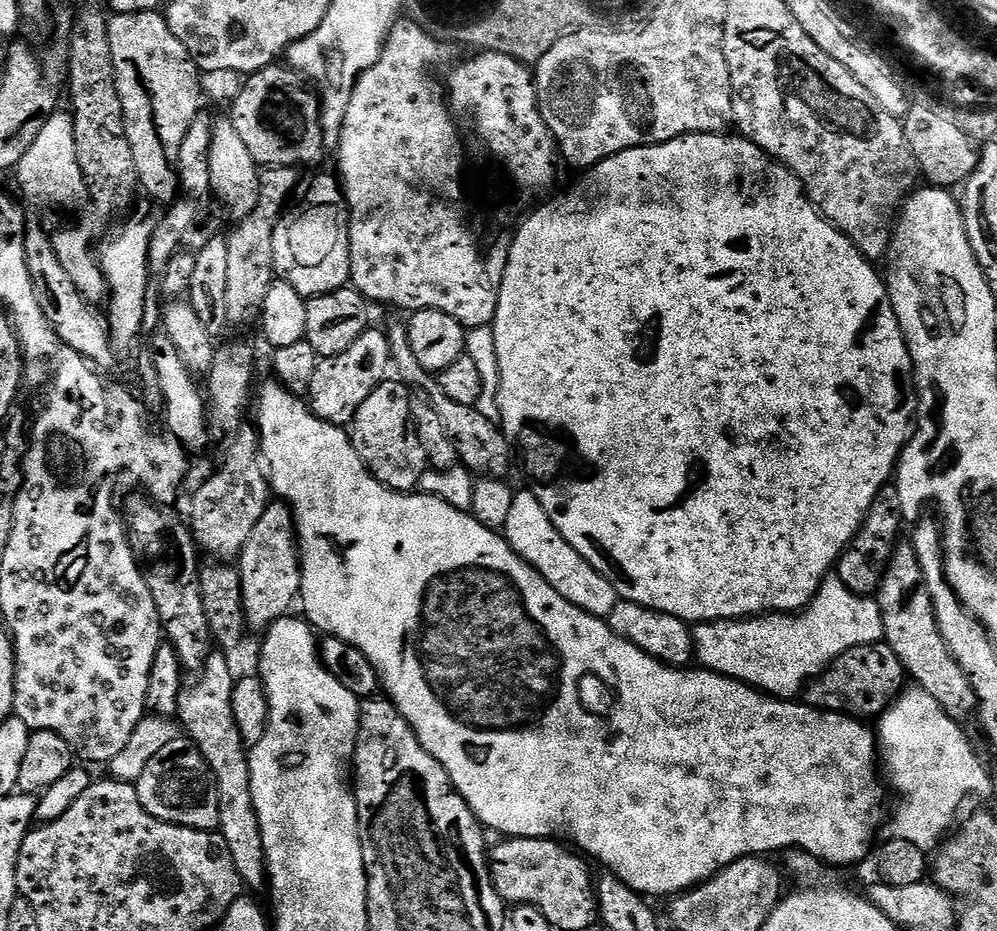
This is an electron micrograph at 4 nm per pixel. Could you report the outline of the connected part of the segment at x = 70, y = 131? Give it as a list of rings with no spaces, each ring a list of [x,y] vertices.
[[[58,110],[50,116],[33,145],[16,165],[14,175],[25,198],[36,204],[72,208],[82,200],[89,199],[81,166],[78,163],[73,118],[69,111]]]

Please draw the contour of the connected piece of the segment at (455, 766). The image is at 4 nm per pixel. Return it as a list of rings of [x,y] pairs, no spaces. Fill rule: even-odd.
[[[273,386],[273,388],[268,388],[264,392],[262,459],[270,469],[271,491],[275,495],[277,492],[280,495],[277,497],[291,507],[292,518],[296,521],[296,534],[302,561],[300,565],[299,599],[301,601],[304,600],[305,613],[303,612],[303,615],[313,629],[319,630],[324,636],[337,636],[346,642],[350,642],[350,646],[362,650],[362,654],[366,654],[366,658],[370,658],[374,670],[380,676],[380,682],[387,699],[395,704],[396,709],[406,718],[408,725],[415,730],[418,742],[422,742],[424,749],[446,770],[446,774],[452,779],[452,785],[456,788],[456,793],[468,803],[470,810],[480,819],[485,829],[492,831],[493,828],[494,831],[501,832],[499,835],[504,838],[523,838],[525,840],[563,838],[565,841],[573,840],[573,842],[568,842],[575,845],[585,857],[591,858],[593,861],[596,859],[598,863],[605,864],[604,868],[609,873],[617,876],[626,886],[632,888],[636,893],[640,893],[645,898],[653,898],[652,896],[675,898],[681,893],[687,892],[688,889],[695,888],[697,884],[705,884],[707,880],[717,876],[728,864],[738,862],[747,856],[763,857],[765,854],[772,854],[768,852],[782,851],[781,853],[783,853],[785,850],[809,852],[814,859],[828,866],[831,866],[831,864],[856,864],[859,860],[867,858],[868,851],[872,848],[872,839],[875,838],[876,831],[879,828],[881,831],[882,828],[882,820],[880,824],[880,807],[884,804],[885,788],[881,777],[878,775],[878,736],[873,729],[872,732],[868,729],[871,727],[867,723],[857,720],[854,716],[843,716],[837,712],[822,712],[819,708],[810,708],[803,702],[779,700],[777,696],[765,696],[763,692],[759,692],[758,689],[752,688],[748,684],[743,684],[741,680],[735,680],[717,672],[709,672],[706,668],[699,666],[673,668],[662,663],[661,660],[656,660],[638,646],[631,644],[624,636],[619,636],[617,632],[613,632],[612,627],[608,625],[607,619],[590,614],[586,610],[566,602],[566,598],[562,598],[562,594],[558,594],[558,590],[554,590],[554,586],[550,586],[550,582],[546,582],[546,578],[542,578],[542,574],[538,574],[538,570],[531,568],[508,545],[508,541],[504,539],[497,529],[482,526],[482,522],[475,520],[468,512],[463,512],[454,506],[450,506],[442,498],[423,494],[395,492],[387,488],[382,482],[375,480],[370,475],[367,466],[361,462],[358,450],[354,450],[351,435],[346,434],[343,427],[331,424],[325,420],[319,420],[312,413],[311,407],[301,397],[291,395],[288,389],[279,386]]]

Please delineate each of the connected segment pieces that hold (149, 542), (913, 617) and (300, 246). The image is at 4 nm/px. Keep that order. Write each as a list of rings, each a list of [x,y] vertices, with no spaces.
[[[128,496],[122,500],[124,528],[128,532],[128,545],[141,561],[160,560],[176,544],[180,536],[180,568],[172,564],[169,568],[143,569],[144,581],[148,583],[150,598],[158,610],[158,618],[167,643],[174,646],[185,673],[199,674],[214,651],[212,631],[206,618],[206,606],[202,602],[200,589],[201,561],[196,561],[198,549],[191,531],[180,525],[180,516],[172,508],[163,508],[144,496]]]
[[[897,543],[894,554],[886,566],[886,574],[880,583],[880,591],[876,593],[876,605],[882,614],[884,627],[883,643],[898,654],[898,662],[902,662],[905,673],[914,679],[915,687],[926,690],[944,713],[961,722],[977,715],[974,686],[970,686],[970,678],[962,666],[950,654],[946,642],[942,638],[942,630],[938,630],[938,618],[934,618],[934,602],[930,598],[930,590],[926,588],[922,566],[918,562],[918,554],[911,543]]]
[[[335,175],[318,177],[309,186],[304,201],[297,208],[289,207],[280,217],[274,230],[274,266],[276,276],[294,286],[294,290],[298,290],[298,294],[302,294],[305,298],[330,294],[351,281],[348,206],[344,199],[344,189]]]

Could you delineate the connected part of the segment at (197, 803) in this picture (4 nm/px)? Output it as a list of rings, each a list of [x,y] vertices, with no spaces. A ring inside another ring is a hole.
[[[177,738],[170,746],[154,754],[153,760],[146,765],[142,778],[135,781],[136,793],[144,809],[154,818],[171,824],[181,824],[183,828],[193,828],[203,832],[215,832],[220,826],[220,798],[216,778],[206,758],[198,750],[198,746],[187,738]]]

